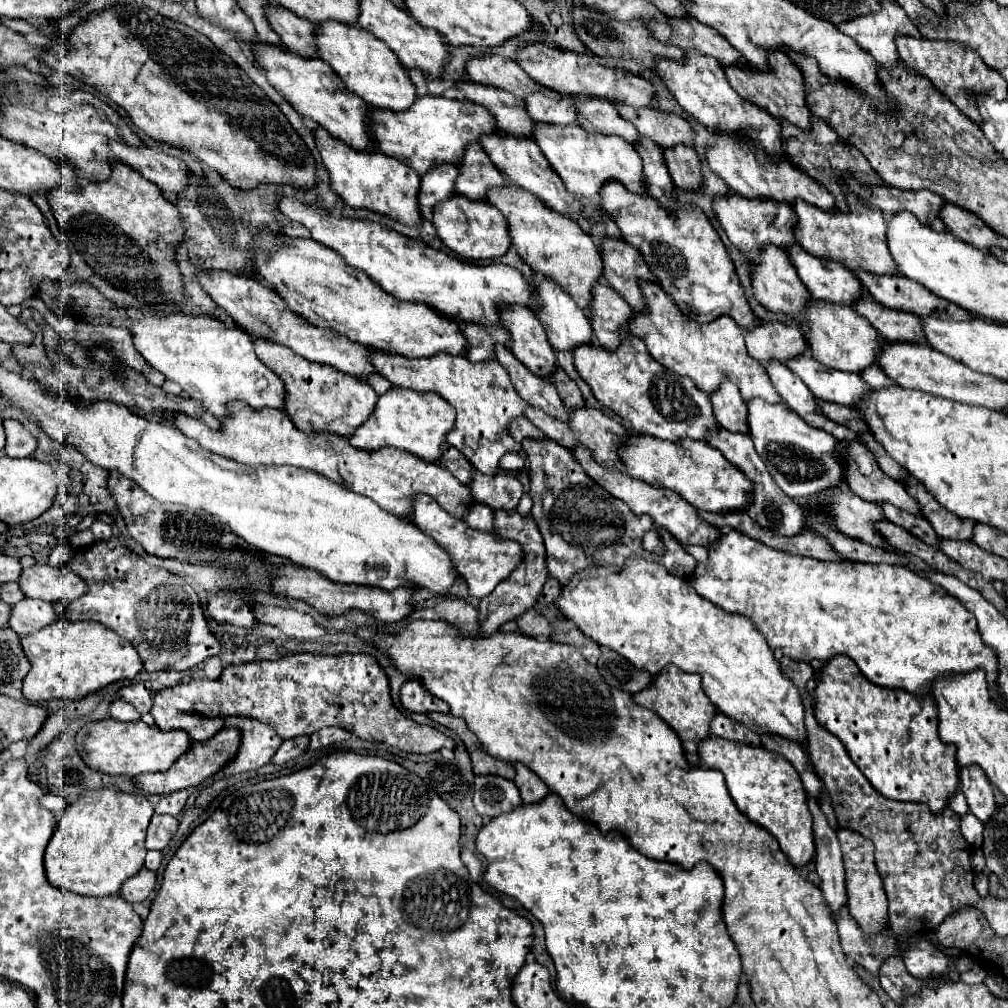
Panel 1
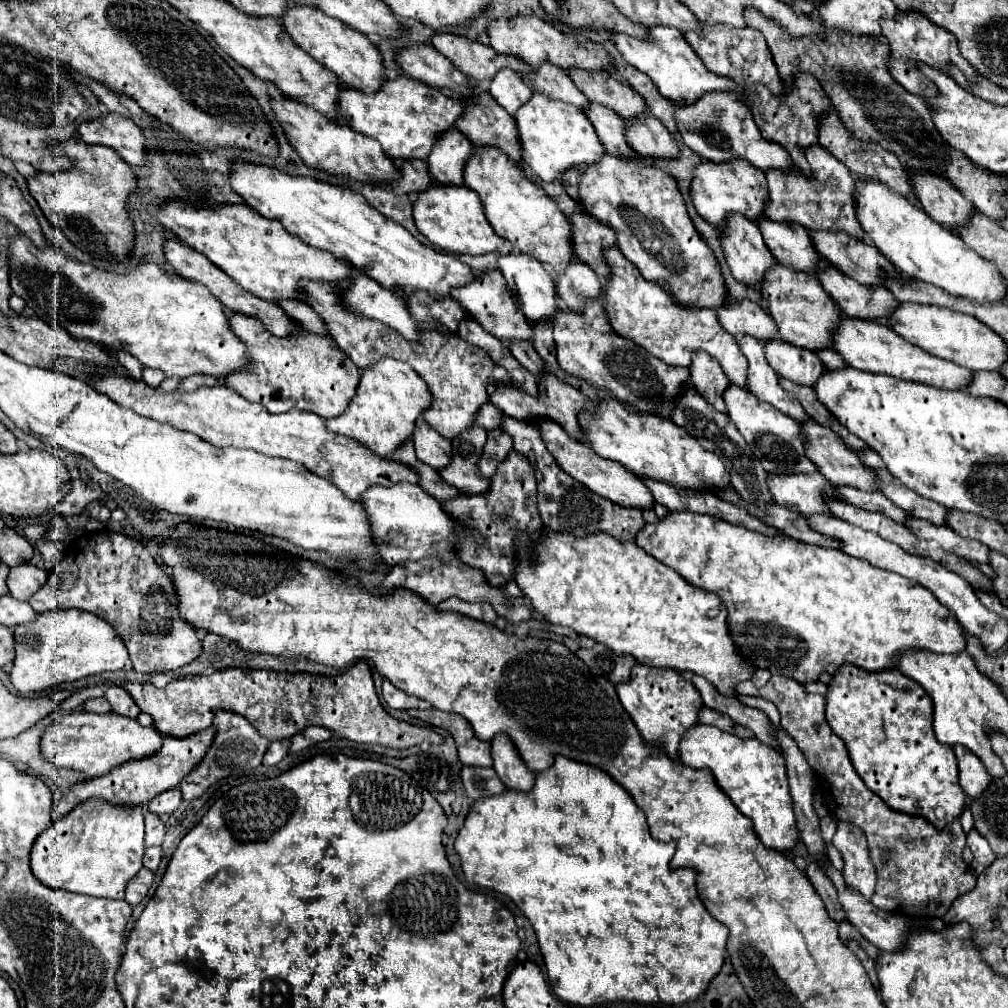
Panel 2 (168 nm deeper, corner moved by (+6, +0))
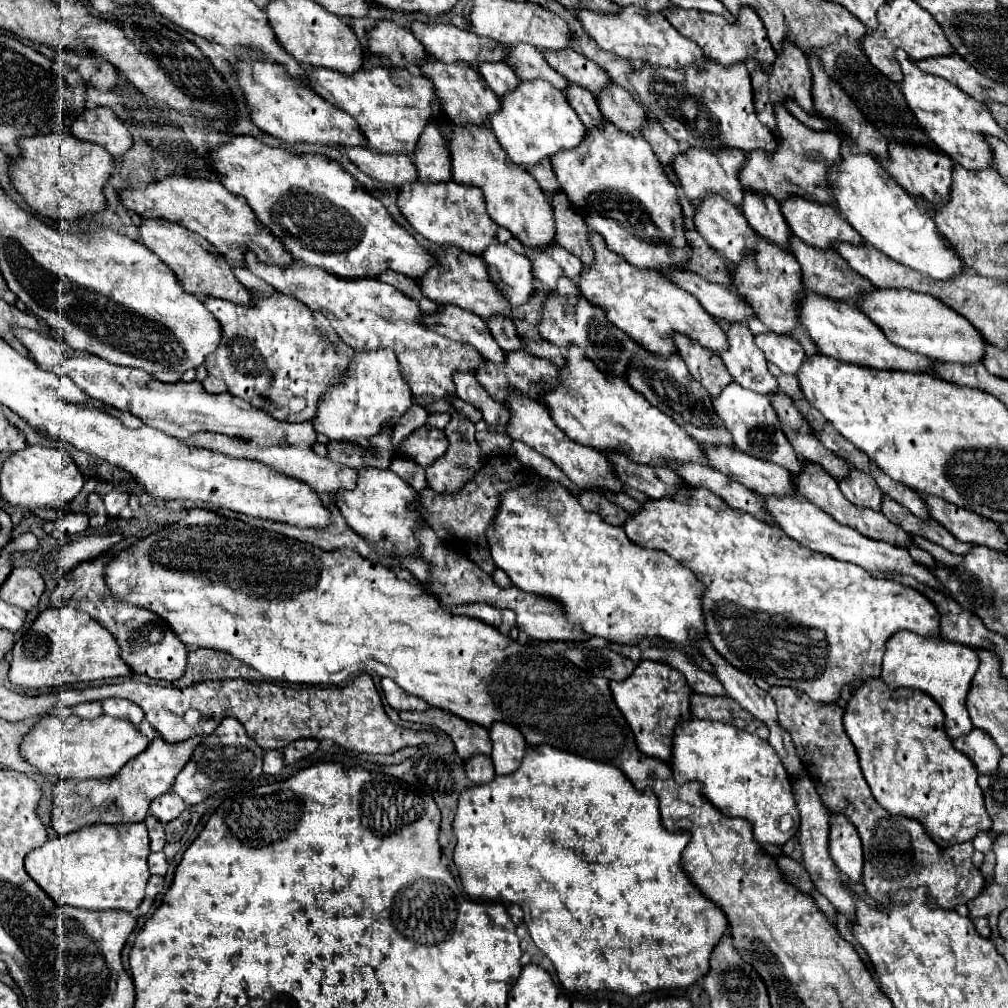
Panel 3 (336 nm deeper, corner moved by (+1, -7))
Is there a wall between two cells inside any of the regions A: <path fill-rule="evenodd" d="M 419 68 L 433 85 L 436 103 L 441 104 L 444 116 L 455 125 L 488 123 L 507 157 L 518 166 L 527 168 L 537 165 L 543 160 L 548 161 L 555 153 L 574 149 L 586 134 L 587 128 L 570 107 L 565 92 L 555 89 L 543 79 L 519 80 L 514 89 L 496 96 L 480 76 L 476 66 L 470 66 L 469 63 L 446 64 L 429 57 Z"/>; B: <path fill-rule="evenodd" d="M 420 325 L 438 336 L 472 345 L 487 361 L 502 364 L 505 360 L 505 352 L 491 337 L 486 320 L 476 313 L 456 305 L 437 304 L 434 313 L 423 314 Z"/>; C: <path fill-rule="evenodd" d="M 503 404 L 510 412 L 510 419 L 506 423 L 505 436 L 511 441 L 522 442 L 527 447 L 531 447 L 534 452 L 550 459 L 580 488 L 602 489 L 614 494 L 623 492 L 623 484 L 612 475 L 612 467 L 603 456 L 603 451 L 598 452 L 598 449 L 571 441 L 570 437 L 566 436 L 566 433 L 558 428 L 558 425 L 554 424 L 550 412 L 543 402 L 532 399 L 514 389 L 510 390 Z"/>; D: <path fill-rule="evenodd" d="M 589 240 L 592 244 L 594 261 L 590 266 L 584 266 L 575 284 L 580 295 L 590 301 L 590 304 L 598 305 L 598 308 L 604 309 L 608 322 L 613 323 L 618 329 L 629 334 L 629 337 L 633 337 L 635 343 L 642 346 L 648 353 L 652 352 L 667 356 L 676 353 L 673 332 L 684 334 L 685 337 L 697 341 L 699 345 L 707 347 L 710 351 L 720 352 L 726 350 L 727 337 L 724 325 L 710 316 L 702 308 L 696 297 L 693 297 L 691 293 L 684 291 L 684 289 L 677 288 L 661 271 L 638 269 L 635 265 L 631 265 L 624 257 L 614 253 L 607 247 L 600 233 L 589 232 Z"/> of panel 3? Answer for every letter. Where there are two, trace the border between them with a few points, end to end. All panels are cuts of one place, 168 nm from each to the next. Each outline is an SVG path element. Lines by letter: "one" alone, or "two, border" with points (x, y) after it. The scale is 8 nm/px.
A: two, border (499, 96), (498, 108), (486, 116), (488, 122)
B: one
C: one
D: one

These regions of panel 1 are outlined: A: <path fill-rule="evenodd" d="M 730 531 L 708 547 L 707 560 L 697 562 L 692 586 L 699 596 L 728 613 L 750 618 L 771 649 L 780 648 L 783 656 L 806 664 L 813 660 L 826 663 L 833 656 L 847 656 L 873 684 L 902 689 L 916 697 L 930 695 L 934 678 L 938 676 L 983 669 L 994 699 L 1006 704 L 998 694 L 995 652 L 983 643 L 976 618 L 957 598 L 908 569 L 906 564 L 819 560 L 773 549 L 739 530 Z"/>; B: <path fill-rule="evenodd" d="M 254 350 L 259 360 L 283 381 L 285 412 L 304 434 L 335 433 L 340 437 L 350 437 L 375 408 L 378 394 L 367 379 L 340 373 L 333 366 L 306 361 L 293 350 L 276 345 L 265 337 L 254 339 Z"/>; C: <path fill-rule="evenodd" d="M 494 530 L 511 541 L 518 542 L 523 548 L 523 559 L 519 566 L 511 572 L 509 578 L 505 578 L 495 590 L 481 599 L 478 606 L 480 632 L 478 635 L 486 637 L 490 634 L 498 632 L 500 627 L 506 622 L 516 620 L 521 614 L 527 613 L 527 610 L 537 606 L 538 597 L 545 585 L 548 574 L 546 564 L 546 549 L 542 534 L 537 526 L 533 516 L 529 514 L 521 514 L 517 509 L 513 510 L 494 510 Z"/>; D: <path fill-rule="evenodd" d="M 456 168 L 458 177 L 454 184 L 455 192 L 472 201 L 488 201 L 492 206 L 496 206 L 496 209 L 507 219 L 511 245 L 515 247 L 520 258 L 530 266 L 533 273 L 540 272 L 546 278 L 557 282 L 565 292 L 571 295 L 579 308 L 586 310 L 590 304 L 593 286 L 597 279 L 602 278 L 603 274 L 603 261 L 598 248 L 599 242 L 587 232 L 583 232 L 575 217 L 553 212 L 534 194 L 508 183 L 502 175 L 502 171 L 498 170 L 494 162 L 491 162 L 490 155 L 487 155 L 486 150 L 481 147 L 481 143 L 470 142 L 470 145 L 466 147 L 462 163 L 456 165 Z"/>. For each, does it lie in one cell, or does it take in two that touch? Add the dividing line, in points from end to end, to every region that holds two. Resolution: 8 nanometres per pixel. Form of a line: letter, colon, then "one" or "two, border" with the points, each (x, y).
A: one
B: one
C: one
D: two, border (507, 182), (500, 187), (493, 187), (486, 194), (486, 200)

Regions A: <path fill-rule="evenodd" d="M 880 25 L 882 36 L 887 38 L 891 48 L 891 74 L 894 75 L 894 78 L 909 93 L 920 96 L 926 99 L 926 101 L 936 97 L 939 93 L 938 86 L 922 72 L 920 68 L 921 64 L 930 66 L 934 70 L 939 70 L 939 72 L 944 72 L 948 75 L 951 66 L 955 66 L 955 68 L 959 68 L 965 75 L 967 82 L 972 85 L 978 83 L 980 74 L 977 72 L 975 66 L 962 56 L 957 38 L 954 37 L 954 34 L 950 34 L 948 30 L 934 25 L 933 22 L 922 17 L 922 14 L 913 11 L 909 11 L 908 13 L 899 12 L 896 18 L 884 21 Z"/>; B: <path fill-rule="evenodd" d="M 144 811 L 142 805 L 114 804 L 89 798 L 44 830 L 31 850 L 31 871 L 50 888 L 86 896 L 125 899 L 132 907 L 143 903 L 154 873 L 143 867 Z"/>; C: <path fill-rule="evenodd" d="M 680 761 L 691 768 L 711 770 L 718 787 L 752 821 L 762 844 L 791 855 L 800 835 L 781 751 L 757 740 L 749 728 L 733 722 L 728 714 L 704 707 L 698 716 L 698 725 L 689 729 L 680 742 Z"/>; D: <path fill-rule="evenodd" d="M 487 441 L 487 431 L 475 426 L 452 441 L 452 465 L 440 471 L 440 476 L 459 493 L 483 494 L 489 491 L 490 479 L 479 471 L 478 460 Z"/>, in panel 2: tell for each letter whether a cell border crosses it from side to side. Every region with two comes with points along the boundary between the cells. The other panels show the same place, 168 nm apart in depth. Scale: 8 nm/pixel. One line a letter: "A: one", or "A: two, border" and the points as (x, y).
A: one
B: two, border (144, 867), (126, 884), (124, 898)
C: two, border (698, 723), (714, 725), (725, 732), (735, 734), (741, 738), (753, 737)
D: one

